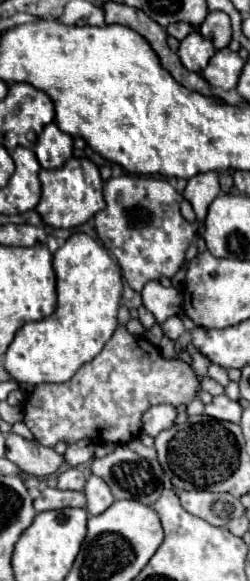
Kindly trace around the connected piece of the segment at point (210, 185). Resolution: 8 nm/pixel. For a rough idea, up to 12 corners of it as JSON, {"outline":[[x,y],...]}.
{"outline":[[218,171],[188,179],[184,199],[190,201],[204,232],[208,205],[218,197]]}

